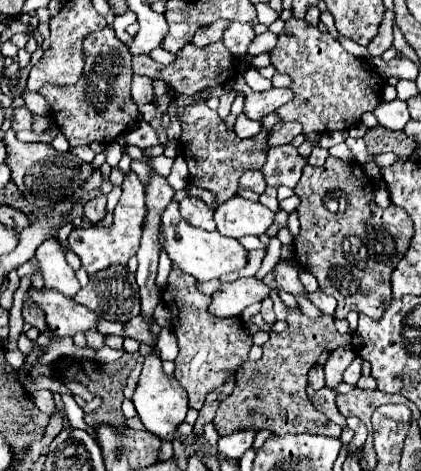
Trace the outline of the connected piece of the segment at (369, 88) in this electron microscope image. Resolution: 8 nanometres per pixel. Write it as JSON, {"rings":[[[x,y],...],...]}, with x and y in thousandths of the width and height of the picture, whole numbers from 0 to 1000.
{"rings":[[[682,40],[663,91],[644,108],[644,138],[696,168],[691,189],[701,193],[701,210],[658,240],[667,257],[710,257],[724,282],[824,278],[867,236],[891,236],[905,214],[910,168],[886,151],[881,134],[838,121],[786,70],[762,70],[724,40]]]}

